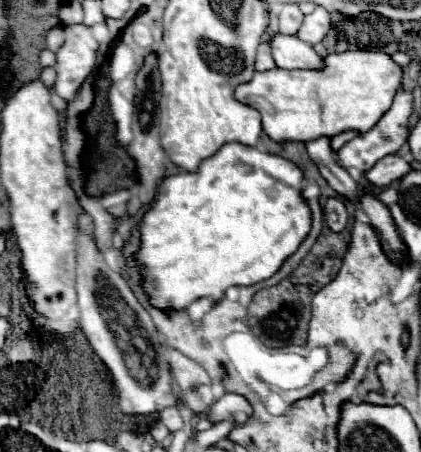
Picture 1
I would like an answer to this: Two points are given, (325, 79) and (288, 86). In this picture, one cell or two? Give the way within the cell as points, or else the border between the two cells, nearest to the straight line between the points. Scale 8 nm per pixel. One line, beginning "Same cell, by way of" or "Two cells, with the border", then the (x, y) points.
Same cell, by way of (308, 87)

